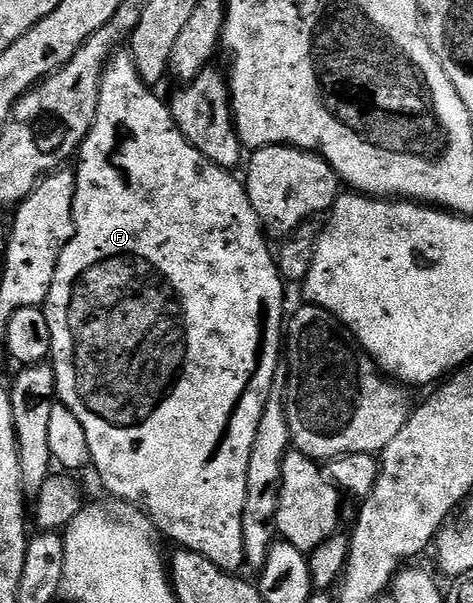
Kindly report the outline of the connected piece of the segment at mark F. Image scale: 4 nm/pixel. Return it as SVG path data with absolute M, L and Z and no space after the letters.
M119 50L112 55L107 62L107 69L103 71L101 78L101 90L99 91L99 101L97 102L97 118L93 118L93 126L89 134L84 138L83 143L77 153L77 160L80 160L79 168L74 169L75 174L75 197L73 198L73 218L75 219L75 233L65 246L61 258L57 262L57 274L53 274L53 286L47 295L45 311L49 318L49 334L53 334L51 343L51 354L49 363L55 370L55 394L58 403L65 405L69 411L73 412L77 421L81 422L81 427L85 430L86 441L89 444L89 454L91 455L90 463L95 466L95 472L99 475L99 480L115 495L116 501L130 504L147 513L151 518L152 524L160 533L163 532L169 539L180 549L196 552L209 562L213 562L225 572L232 574L240 571L244 567L243 559L243 531L241 530L241 518L245 514L245 486L247 485L247 475L249 474L249 454L253 450L253 442L257 438L257 426L261 422L261 414L265 410L268 398L273 395L271 388L275 384L275 371L281 368L281 349L285 344L285 312L283 316L283 288L285 281L279 275L279 265L277 263L276 253L270 248L268 237L263 230L262 222L257 218L257 210L253 210L253 202L249 202L246 183L242 179L235 177L234 171L217 166L201 154L181 134L181 130L175 124L175 119L171 117L171 110L166 99L162 100L158 96L158 91L153 90L152 85L147 84L137 70L133 62L130 51Z

